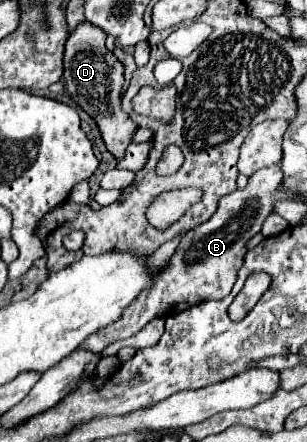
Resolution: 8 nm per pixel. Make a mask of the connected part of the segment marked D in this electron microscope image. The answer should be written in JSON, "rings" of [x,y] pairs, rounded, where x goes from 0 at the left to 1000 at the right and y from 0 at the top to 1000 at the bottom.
{"rings":[[[264,52],[225,79],[212,102],[212,206],[316,278],[342,333],[381,364],[407,355],[420,324],[433,319],[433,301],[446,296],[433,269],[394,247],[394,197],[407,188],[401,161],[401,143],[368,124],[368,115],[349,111],[342,75],[316,57]]]}

